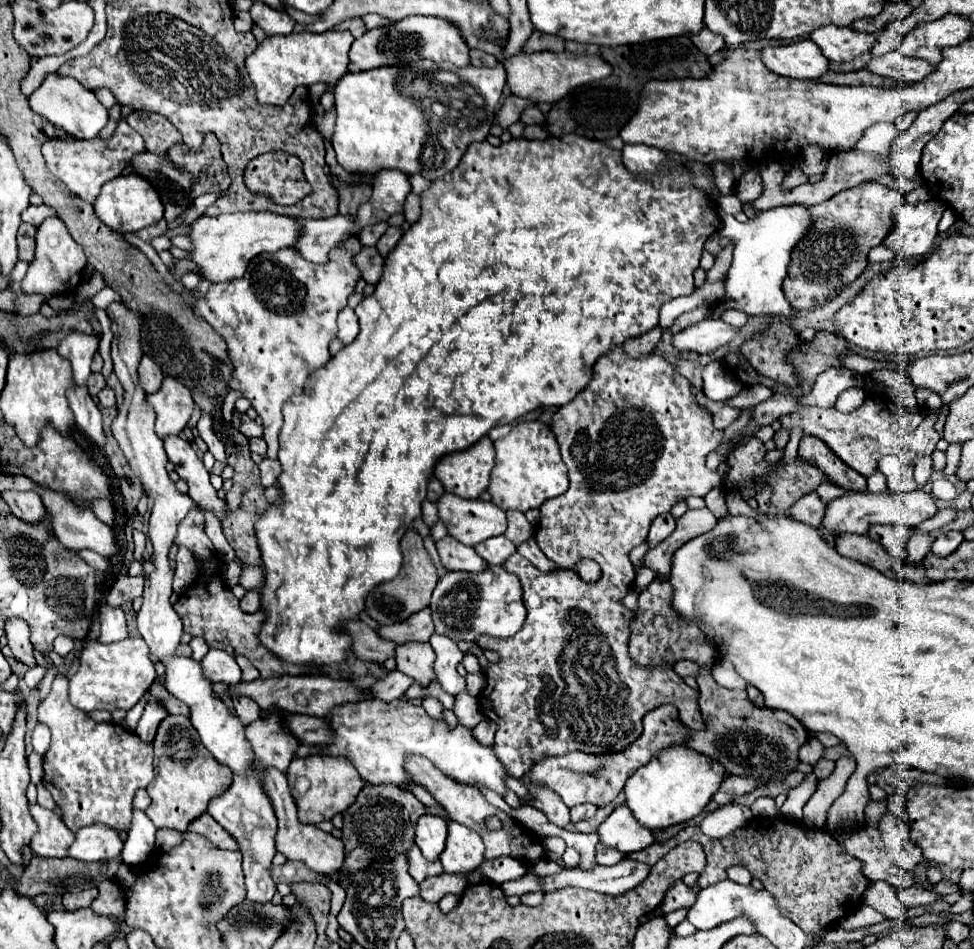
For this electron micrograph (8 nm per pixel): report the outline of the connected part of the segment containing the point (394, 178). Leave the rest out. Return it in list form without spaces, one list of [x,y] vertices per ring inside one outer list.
[[[381,169],[373,181],[373,195],[361,205],[357,213],[357,231],[365,225],[387,221],[391,215],[403,211],[405,197],[411,191],[409,177],[397,169]]]

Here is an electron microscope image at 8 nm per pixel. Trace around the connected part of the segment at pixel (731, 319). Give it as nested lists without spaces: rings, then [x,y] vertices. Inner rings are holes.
[[[725,309],[725,313],[721,315],[721,319],[723,319],[725,323],[731,323],[731,325],[741,327],[741,325],[745,325],[745,321],[747,321],[747,313],[737,311],[737,309]]]

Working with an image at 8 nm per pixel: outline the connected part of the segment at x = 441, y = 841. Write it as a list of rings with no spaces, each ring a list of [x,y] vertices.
[[[425,815],[417,823],[415,843],[419,845],[423,857],[427,861],[437,861],[445,849],[447,839],[447,821],[437,815]]]

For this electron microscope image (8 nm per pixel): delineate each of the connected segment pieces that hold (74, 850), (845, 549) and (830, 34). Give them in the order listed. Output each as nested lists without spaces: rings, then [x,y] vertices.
[[[91,825],[75,833],[75,841],[67,853],[79,861],[101,861],[117,857],[121,849],[123,841],[119,839],[117,831],[109,829],[107,825]]]
[[[841,533],[835,537],[835,549],[849,559],[861,561],[877,571],[897,569],[899,565],[885,553],[881,543],[873,541],[869,535],[857,535],[857,533]]]
[[[825,25],[809,35],[813,43],[819,45],[823,55],[831,61],[849,61],[861,53],[867,53],[873,47],[875,35],[871,33],[859,33],[849,27],[837,27],[837,25]]]

